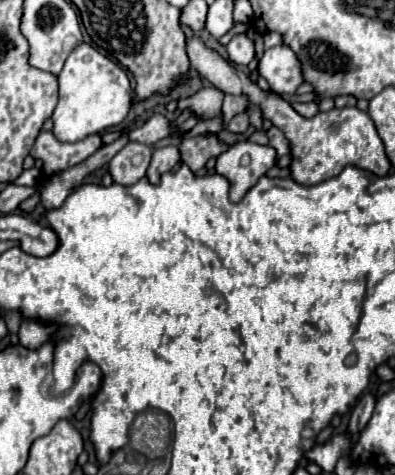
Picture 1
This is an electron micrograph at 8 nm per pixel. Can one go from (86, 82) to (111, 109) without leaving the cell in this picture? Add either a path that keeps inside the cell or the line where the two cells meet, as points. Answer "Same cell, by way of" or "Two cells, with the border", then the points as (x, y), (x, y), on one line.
Same cell, by way of (93, 102)

